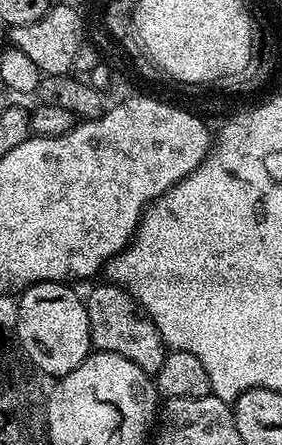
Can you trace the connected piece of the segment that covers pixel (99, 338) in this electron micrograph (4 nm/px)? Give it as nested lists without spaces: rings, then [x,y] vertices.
[[[104,285],[97,286],[90,294],[84,295],[92,349],[123,356],[123,360],[131,360],[131,364],[139,364],[139,368],[143,368],[145,374],[157,375],[159,368],[163,368],[163,360],[167,353],[159,328],[124,286]]]

